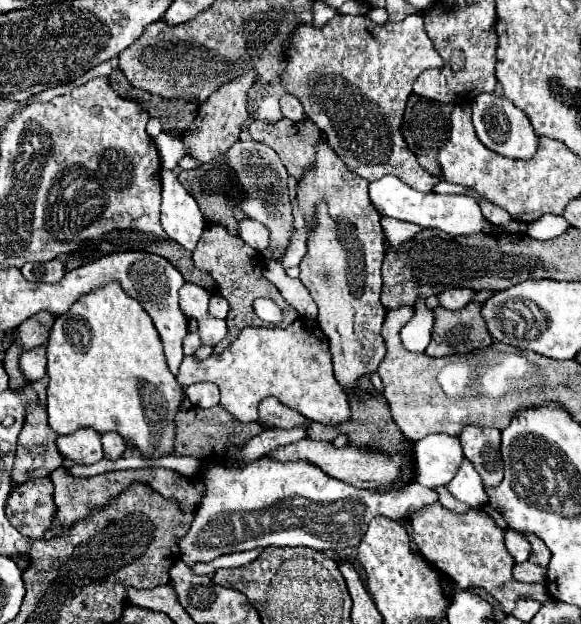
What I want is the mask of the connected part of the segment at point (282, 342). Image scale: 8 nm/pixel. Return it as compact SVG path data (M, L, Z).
M299 317L287 329L245 327L233 345L221 355L197 359L195 355L183 357L179 385L187 387L199 381L211 381L221 389L221 405L239 421L259 421L259 403L271 395L289 409L299 411L307 419L323 425L341 425L349 421L349 399L333 375L333 357L325 333L315 319Z

